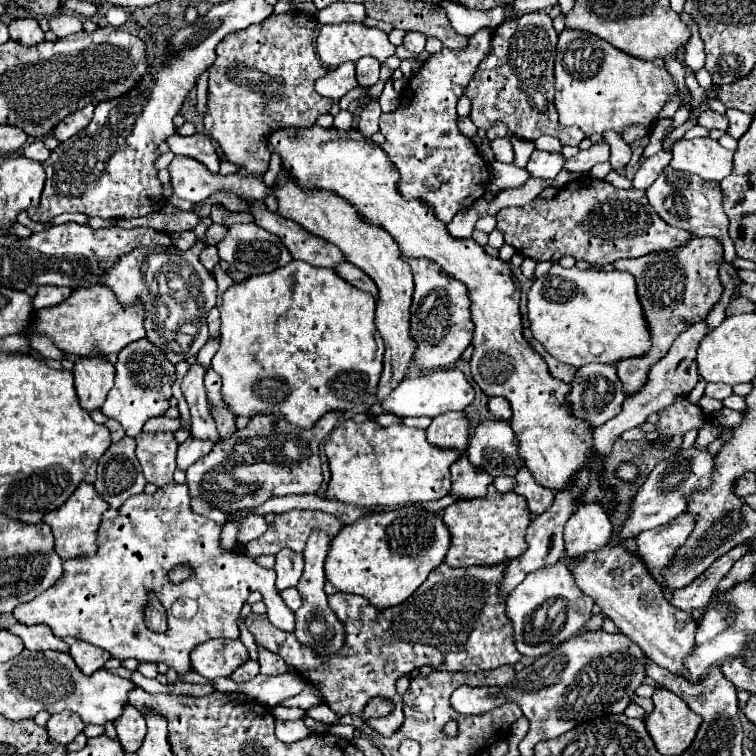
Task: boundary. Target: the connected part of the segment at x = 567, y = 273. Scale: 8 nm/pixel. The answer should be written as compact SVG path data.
M555 264L545 276L533 280L527 298L533 338L563 364L575 368L593 362L615 364L621 358L641 356L651 346L635 280L627 272L595 272Z

